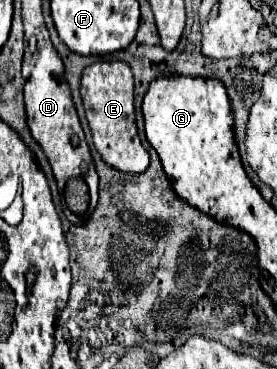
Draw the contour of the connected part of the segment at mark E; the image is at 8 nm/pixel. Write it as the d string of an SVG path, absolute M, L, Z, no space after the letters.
M96 62L84 68L80 80L80 96L86 110L86 120L92 130L92 142L102 160L114 170L142 174L148 168L148 152L138 140L134 120L134 76L126 62Z

